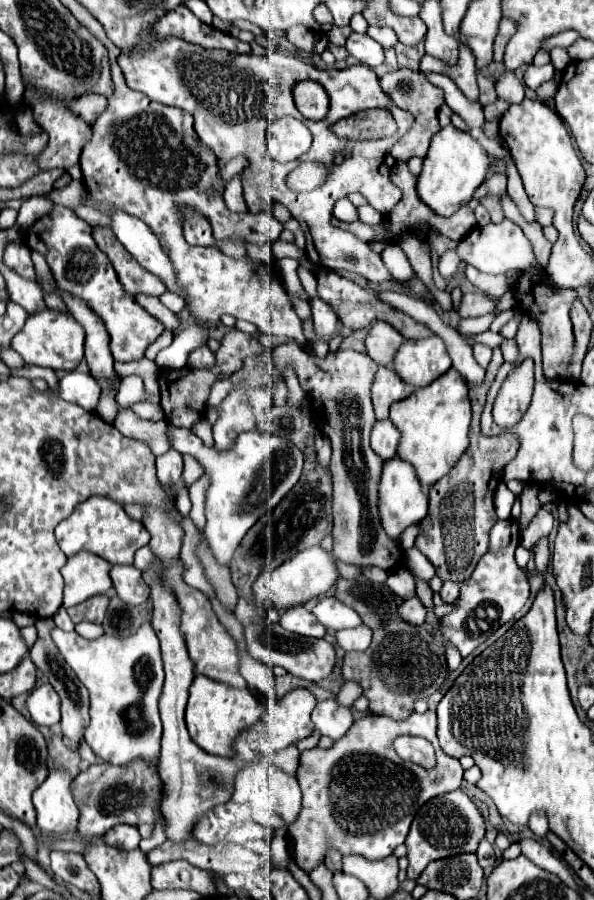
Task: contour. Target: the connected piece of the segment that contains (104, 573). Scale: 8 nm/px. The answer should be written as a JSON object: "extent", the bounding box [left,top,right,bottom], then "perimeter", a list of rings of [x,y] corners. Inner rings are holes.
{"extent":[62,552,112,606],"perimeter":[[[80,552],[62,566],[62,576],[66,582],[64,588],[64,606],[74,606],[90,596],[106,594],[112,586],[110,580],[110,564],[100,556]]]}

